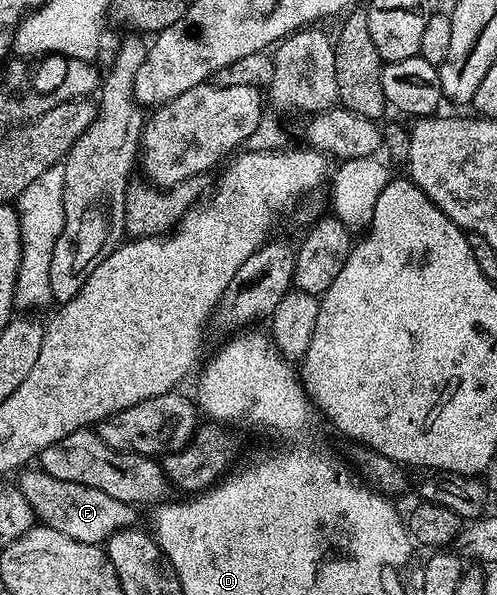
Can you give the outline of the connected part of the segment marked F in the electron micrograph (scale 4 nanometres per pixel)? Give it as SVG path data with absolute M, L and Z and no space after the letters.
M38 467L24 468L18 477L17 487L25 497L25 503L29 503L34 511L36 522L49 526L53 531L61 531L61 535L69 535L69 539L102 546L107 538L118 533L120 529L130 529L136 524L136 506L112 499L110 495L105 495L105 491L97 491L97 487L85 487L81 483L65 483L65 479L53 479L53 475Z

